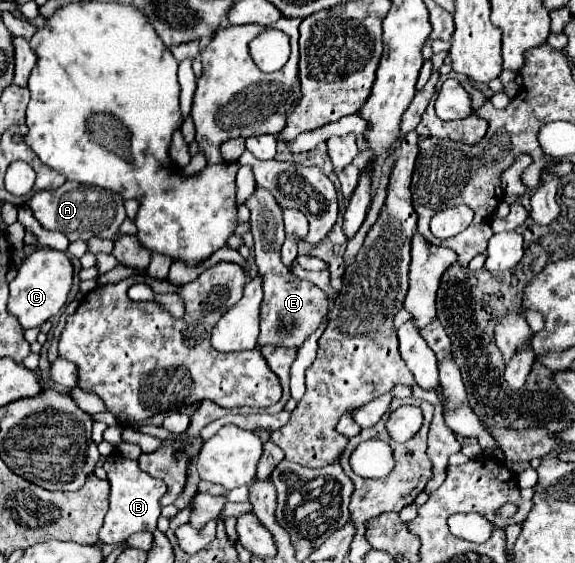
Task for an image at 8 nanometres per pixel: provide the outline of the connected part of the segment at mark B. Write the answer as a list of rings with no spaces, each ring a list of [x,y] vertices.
[[[117,453],[107,457],[103,467],[105,467],[107,479],[111,483],[111,495],[109,495],[109,511],[105,515],[105,523],[99,531],[99,541],[117,547],[133,533],[139,533],[139,531],[153,533],[157,529],[157,519],[161,515],[159,499],[167,493],[165,481],[143,473],[137,467],[137,461],[125,459]]]

